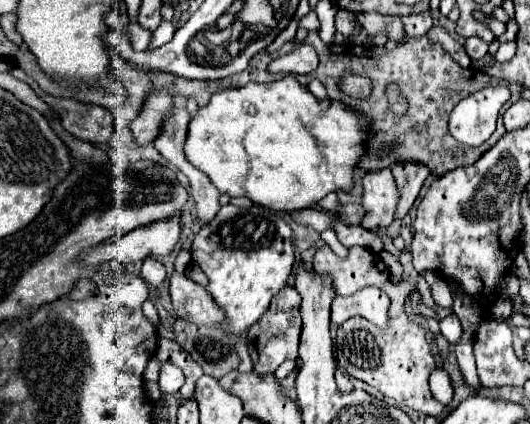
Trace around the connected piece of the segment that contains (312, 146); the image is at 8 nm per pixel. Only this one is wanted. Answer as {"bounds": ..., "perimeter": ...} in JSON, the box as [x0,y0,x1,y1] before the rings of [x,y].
{"bounds":[185,75,371,211],"perimeter":[[[287,75],[283,79],[271,81],[271,83],[247,83],[245,87],[233,87],[233,89],[225,89],[219,91],[211,97],[209,105],[201,107],[197,111],[197,117],[191,119],[189,125],[189,137],[187,137],[187,145],[185,145],[185,153],[187,159],[197,165],[199,169],[203,169],[211,183],[221,191],[221,193],[229,193],[231,197],[249,197],[253,203],[275,209],[275,211],[291,211],[291,209],[305,209],[305,207],[313,207],[317,201],[321,201],[327,193],[331,191],[349,191],[355,187],[355,175],[359,173],[359,161],[367,155],[367,139],[369,139],[369,129],[371,129],[371,117],[345,105],[343,101],[331,101],[327,99],[317,99],[305,85],[301,85],[293,75]]]}

